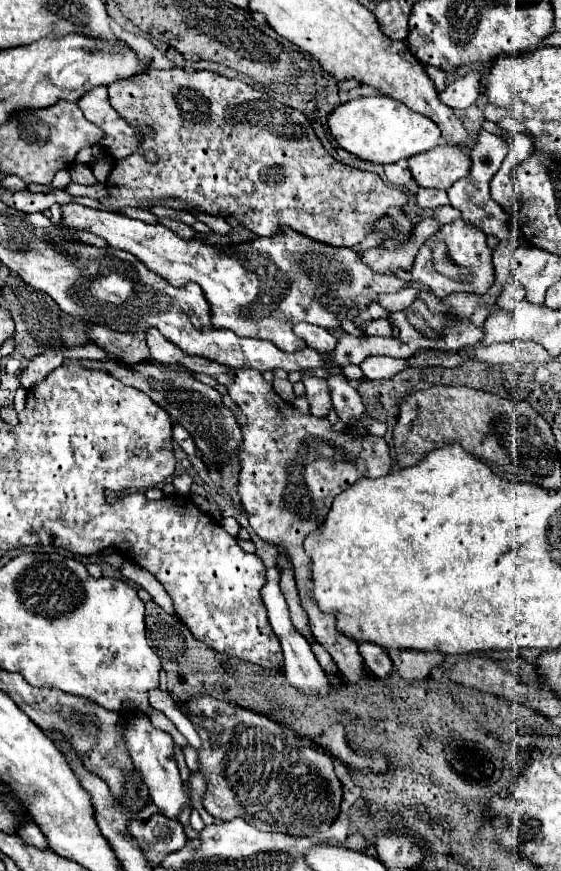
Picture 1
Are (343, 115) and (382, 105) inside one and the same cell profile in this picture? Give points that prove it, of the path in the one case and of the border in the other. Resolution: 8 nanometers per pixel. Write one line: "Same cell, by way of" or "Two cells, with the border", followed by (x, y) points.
Same cell, by way of (363, 102)

